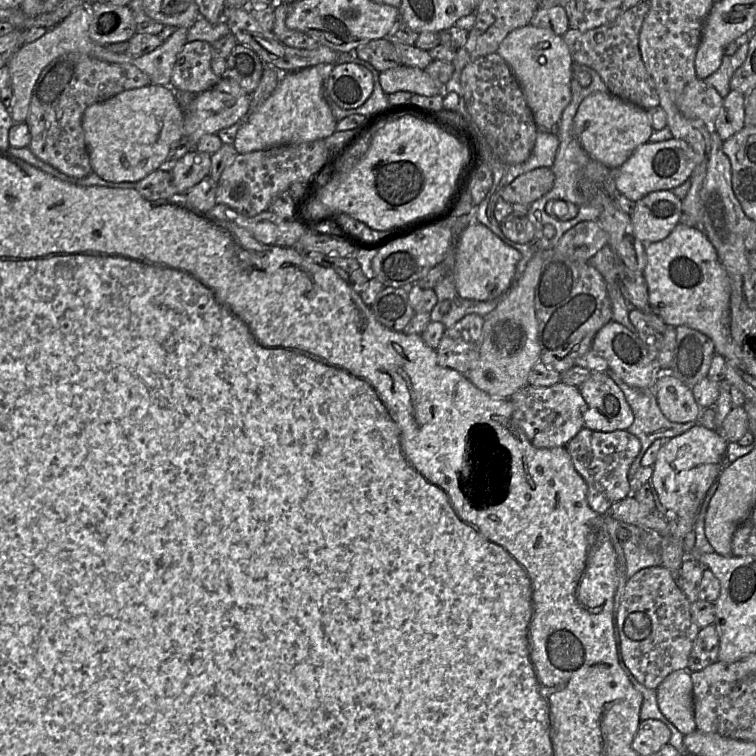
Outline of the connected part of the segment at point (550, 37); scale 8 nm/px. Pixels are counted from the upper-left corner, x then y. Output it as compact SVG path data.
M528 24L511 31L499 45L497 53L510 66L519 82L538 130L557 135L563 111L572 98L571 80L574 61L563 36L549 29Z

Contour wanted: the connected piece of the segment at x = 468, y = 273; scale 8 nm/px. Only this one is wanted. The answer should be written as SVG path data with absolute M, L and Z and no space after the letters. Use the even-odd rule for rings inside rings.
M478 222L470 223L456 238L454 278L458 294L469 300L489 301L505 294L513 284L517 263L521 259L518 250L505 244L489 228Z

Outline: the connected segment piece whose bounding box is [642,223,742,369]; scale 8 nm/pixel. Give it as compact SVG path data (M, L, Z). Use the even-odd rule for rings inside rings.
M678 223L663 240L645 245L646 266L643 276L647 283L650 308L670 326L687 326L708 336L714 343L715 352L730 360L730 365L741 369L742 346L738 346L731 335L730 279L719 255L699 227L688 227Z

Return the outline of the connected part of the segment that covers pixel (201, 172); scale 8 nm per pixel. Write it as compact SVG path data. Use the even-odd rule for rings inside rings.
M190 149L172 167L172 177L179 194L209 176L211 171L211 155L197 149Z

